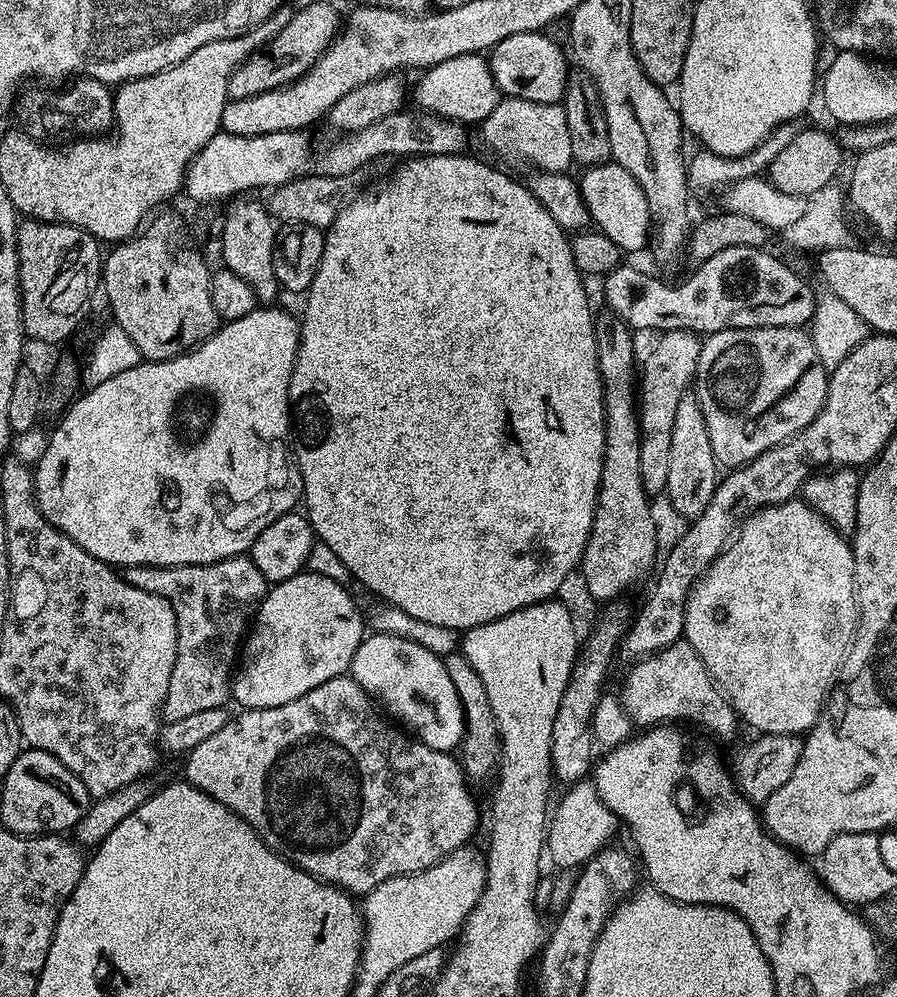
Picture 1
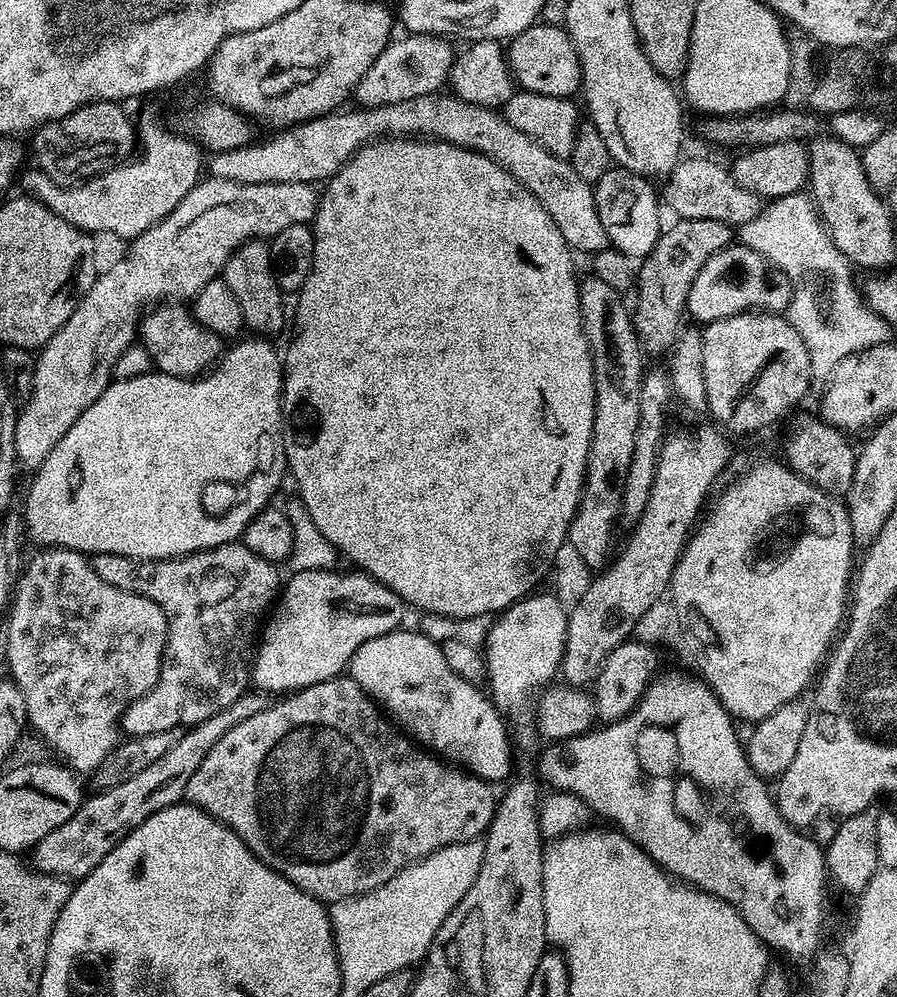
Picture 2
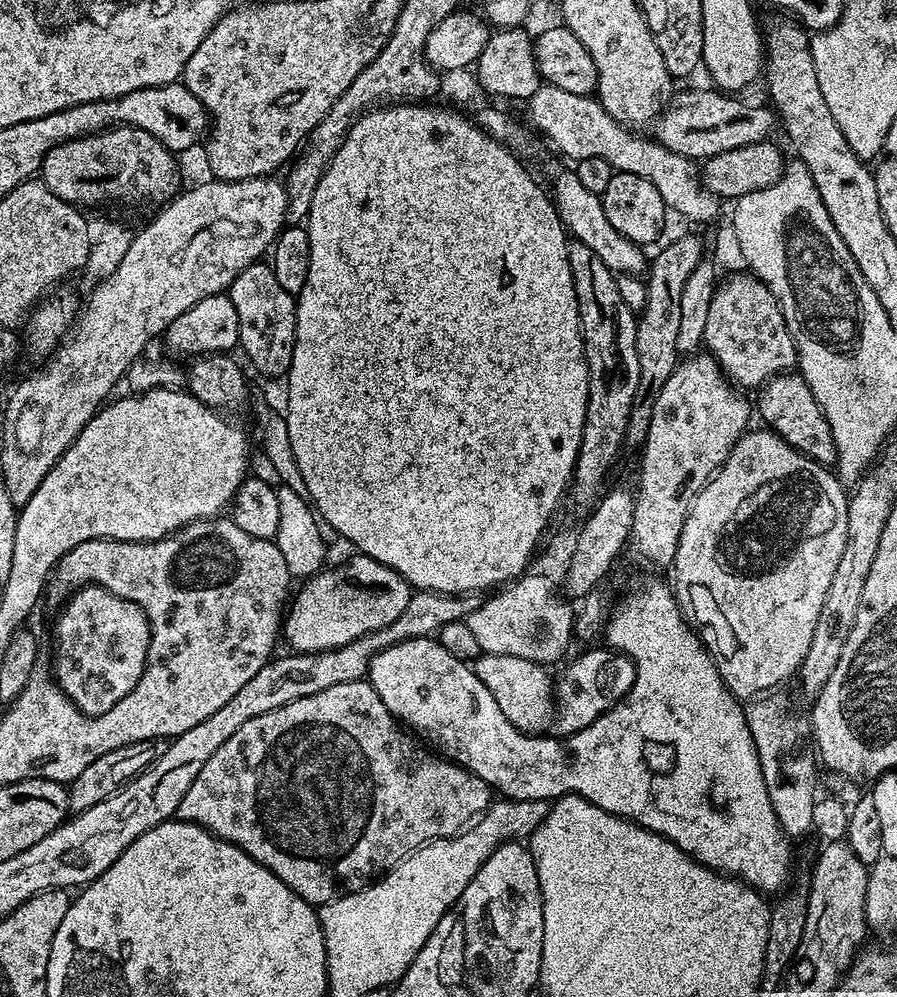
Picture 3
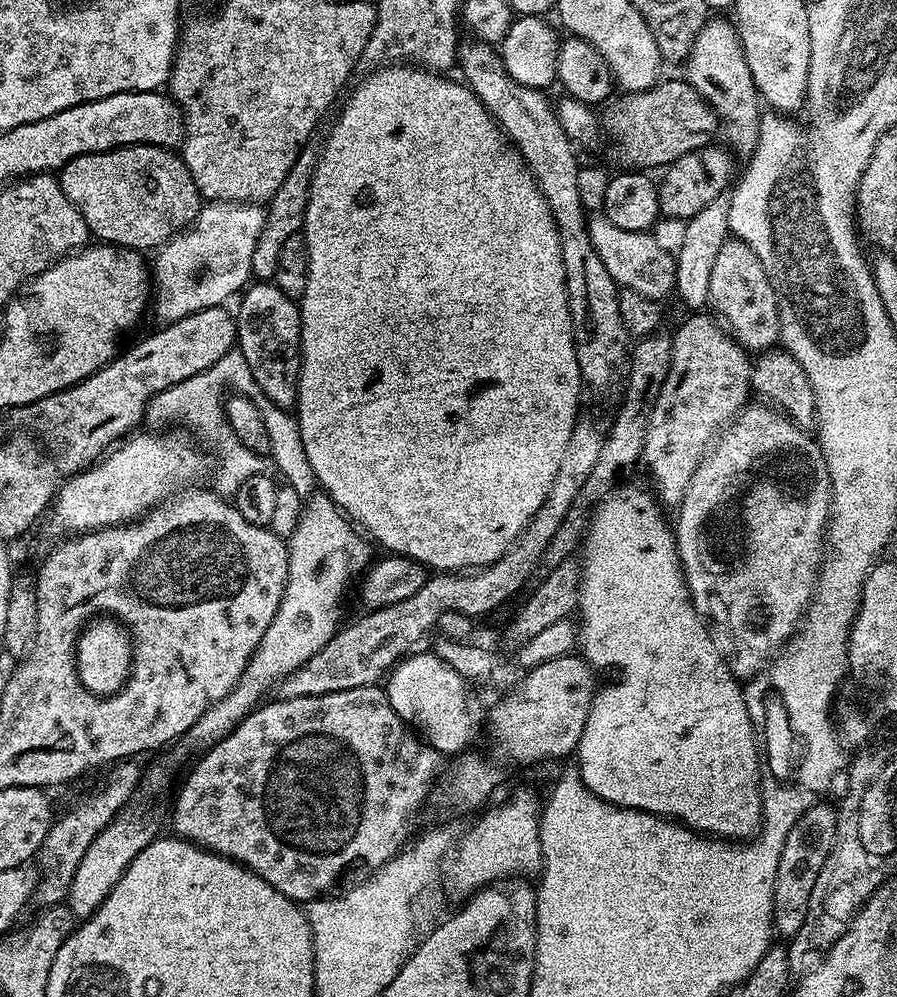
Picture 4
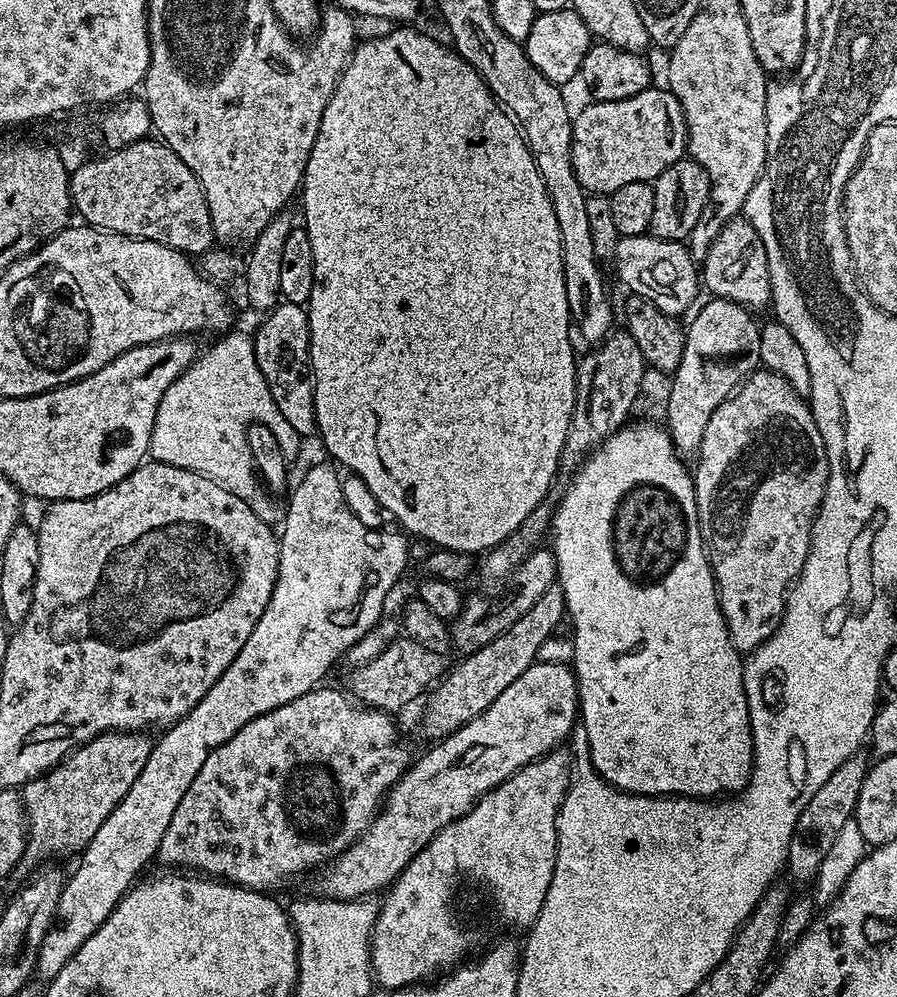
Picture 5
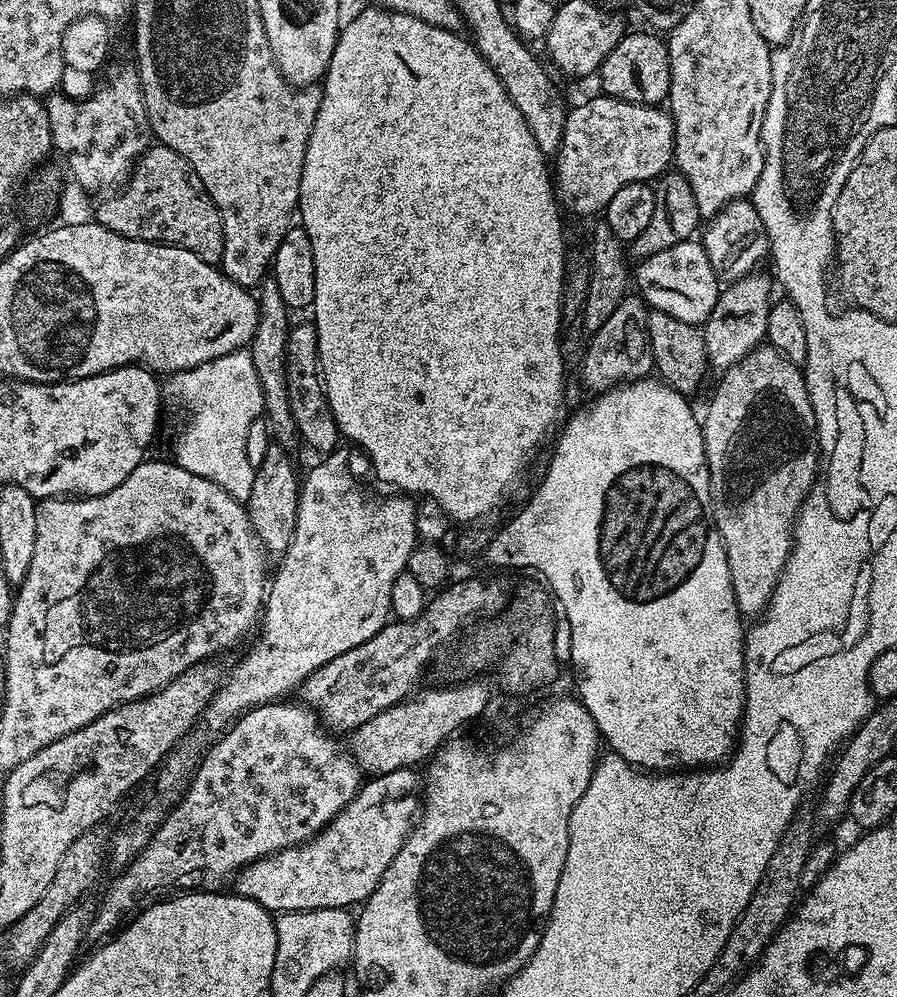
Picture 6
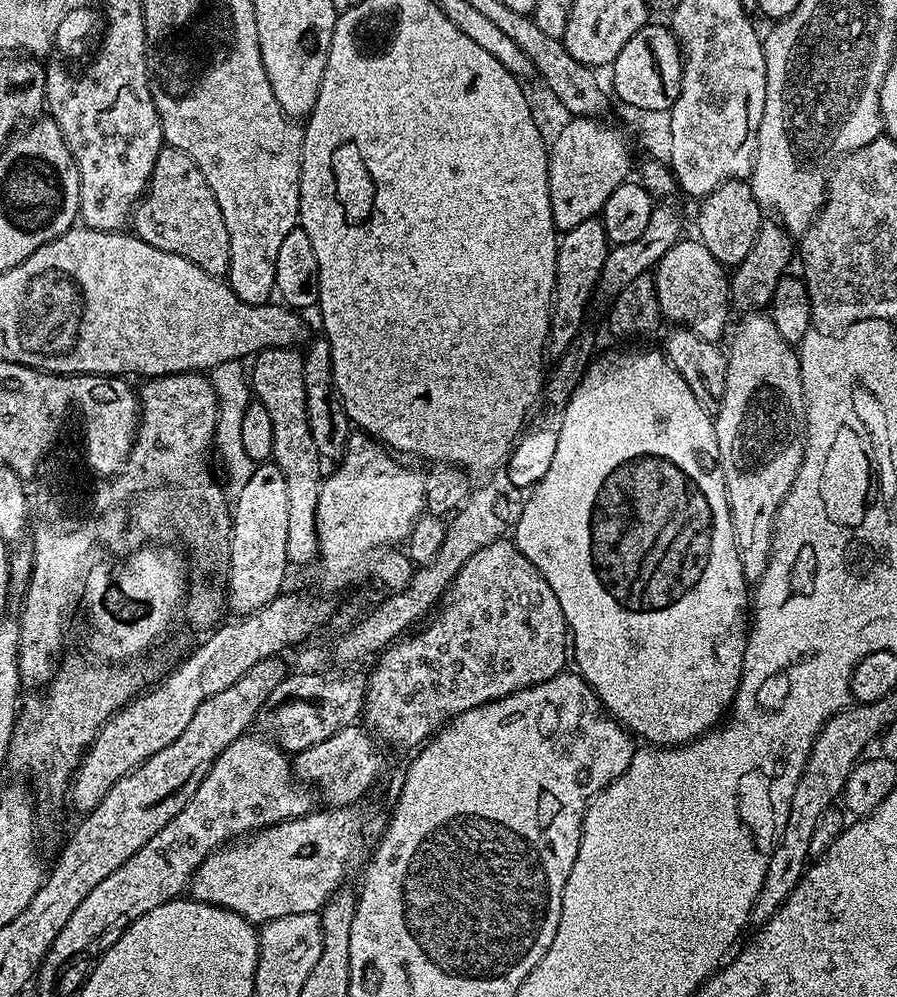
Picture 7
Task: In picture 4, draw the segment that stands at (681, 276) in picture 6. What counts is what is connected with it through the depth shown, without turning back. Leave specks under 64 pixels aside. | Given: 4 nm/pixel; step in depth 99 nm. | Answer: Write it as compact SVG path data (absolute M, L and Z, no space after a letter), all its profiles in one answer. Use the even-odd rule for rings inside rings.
M592 214L588 217L588 233L594 242L594 250L598 250L598 258L610 270L610 278L620 288L638 290L638 294L646 294L646 298L664 302L676 291L676 257L667 252L658 241L652 237L651 231L631 232L622 230L622 226L614 226L603 214Z

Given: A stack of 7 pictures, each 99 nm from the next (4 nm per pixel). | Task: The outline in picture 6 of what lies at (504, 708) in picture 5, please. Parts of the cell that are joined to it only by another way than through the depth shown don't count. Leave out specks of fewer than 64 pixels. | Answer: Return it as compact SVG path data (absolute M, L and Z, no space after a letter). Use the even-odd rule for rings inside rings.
M403 768L365 779L356 796L329 822L328 827L323 828L308 843L283 848L240 869L234 877L235 895L258 902L273 914L319 908L351 909L352 904L363 905L370 894L374 894L378 882L382 882L382 874L386 874L398 850L402 850L405 838L412 832L414 817L421 811L422 780L416 774L413 769Z

